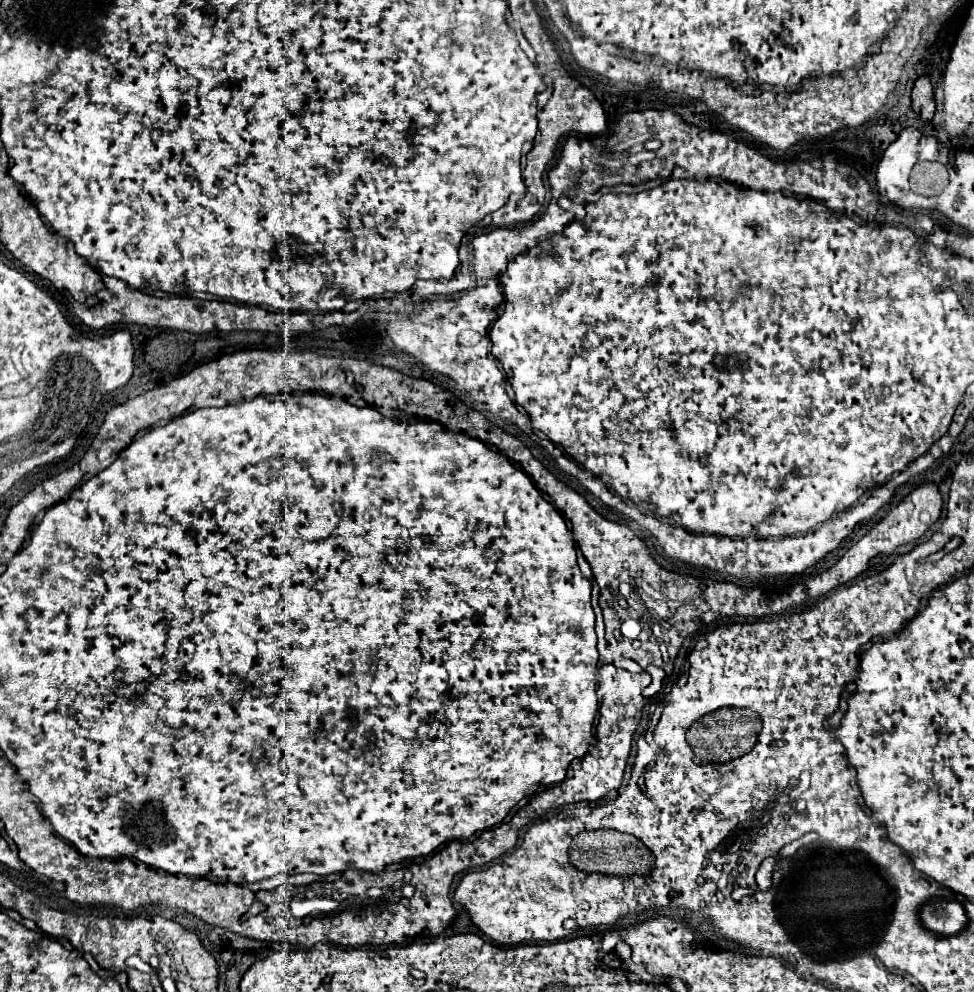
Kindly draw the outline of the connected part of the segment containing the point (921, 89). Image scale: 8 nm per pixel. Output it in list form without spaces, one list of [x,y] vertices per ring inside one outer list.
[[[923,73],[913,87],[913,111],[925,121],[929,123],[933,113],[935,113],[935,97],[933,97],[933,85],[931,85],[931,77],[929,73]]]

